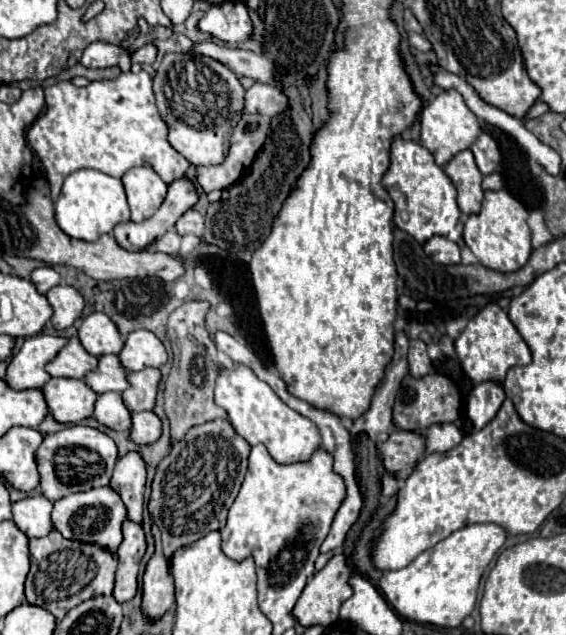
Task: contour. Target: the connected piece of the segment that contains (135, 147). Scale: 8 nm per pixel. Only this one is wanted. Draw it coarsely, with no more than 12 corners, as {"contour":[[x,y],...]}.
{"contour":[[146,71],[46,87],[26,141],[54,201],[86,167],[190,163],[168,143]]}

